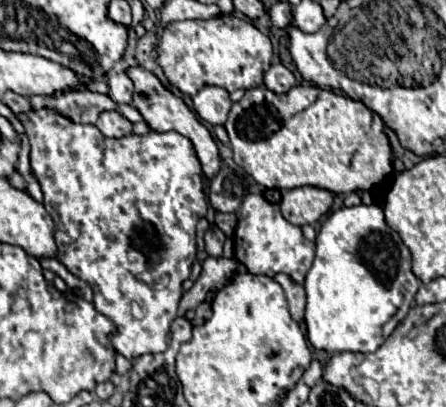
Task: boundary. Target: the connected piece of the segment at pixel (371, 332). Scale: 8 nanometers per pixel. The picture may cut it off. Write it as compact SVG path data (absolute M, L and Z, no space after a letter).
M356 205L334 211L320 227L320 233L316 237L316 257L304 281L308 295L308 341L316 349L324 349L328 353L376 351L408 315L418 293L420 279L412 273L410 261L412 257L408 247L402 243L400 235L386 225L384 209L380 205Z

